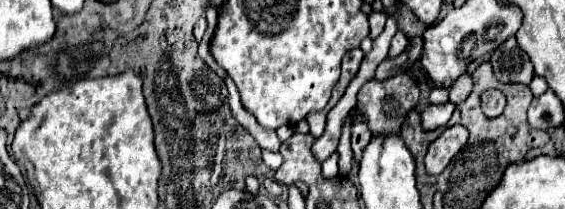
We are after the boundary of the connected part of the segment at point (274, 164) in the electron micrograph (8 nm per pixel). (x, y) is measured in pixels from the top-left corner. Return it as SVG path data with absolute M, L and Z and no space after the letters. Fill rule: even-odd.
M268 150L262 151L262 159L264 163L274 171L276 171L283 162L283 158L281 157L279 152L275 153Z

